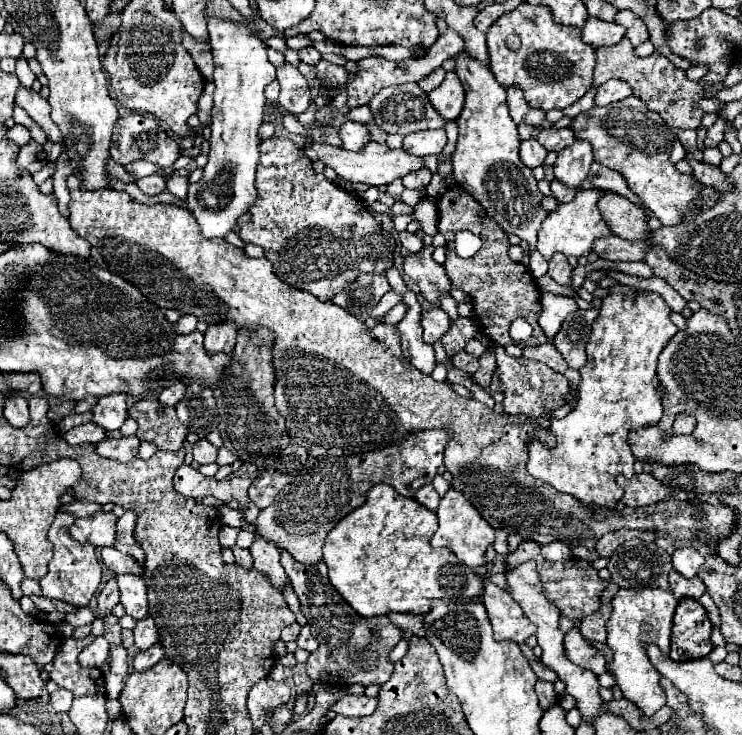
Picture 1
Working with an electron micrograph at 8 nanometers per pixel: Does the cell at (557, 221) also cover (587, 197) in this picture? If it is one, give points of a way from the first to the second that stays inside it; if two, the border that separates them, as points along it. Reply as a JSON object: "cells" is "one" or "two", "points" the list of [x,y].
{"cells":"one","points":[[572,208]]}

